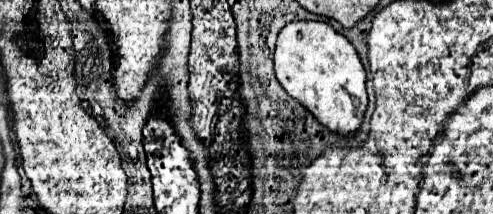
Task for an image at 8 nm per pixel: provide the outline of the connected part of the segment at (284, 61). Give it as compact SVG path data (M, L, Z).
M290 21L284 25L284 29L278 35L276 41L276 51L274 51L274 71L284 87L284 91L300 101L314 117L320 119L324 127L330 131L350 135L358 131L366 105L368 105L368 95L366 95L366 73L364 65L354 49L354 45L340 35L338 31L332 29L332 25L324 21Z

